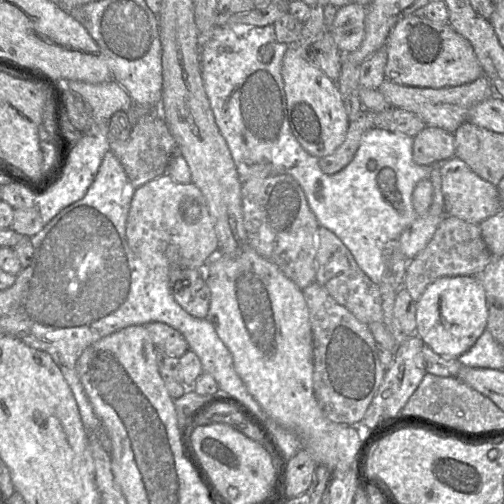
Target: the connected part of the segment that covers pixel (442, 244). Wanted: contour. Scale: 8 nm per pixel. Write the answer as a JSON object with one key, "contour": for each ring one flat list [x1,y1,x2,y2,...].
{"contour":[[445,215,426,247,408,262,404,288,414,302,417,302,426,287,436,279,449,276,478,276,492,259,493,256,482,238,479,224]]}

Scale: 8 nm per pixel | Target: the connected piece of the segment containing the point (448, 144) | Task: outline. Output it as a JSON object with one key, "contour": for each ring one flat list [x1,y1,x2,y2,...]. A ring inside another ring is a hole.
{"contour":[[427,126,413,137,412,159,418,165,441,165,455,153,454,134]]}

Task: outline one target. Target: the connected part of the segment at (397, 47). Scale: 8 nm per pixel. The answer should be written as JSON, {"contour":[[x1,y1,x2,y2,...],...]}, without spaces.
{"contour":[[410,14,394,25,384,48,387,52,385,79,396,84,422,88,454,87,473,82,483,75,473,47,449,23,441,24]]}

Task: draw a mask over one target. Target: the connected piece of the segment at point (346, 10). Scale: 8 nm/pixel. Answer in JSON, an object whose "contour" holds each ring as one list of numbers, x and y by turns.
{"contour":[[357,3,339,7,329,30,340,52,348,54,359,48,365,36,367,7]]}

